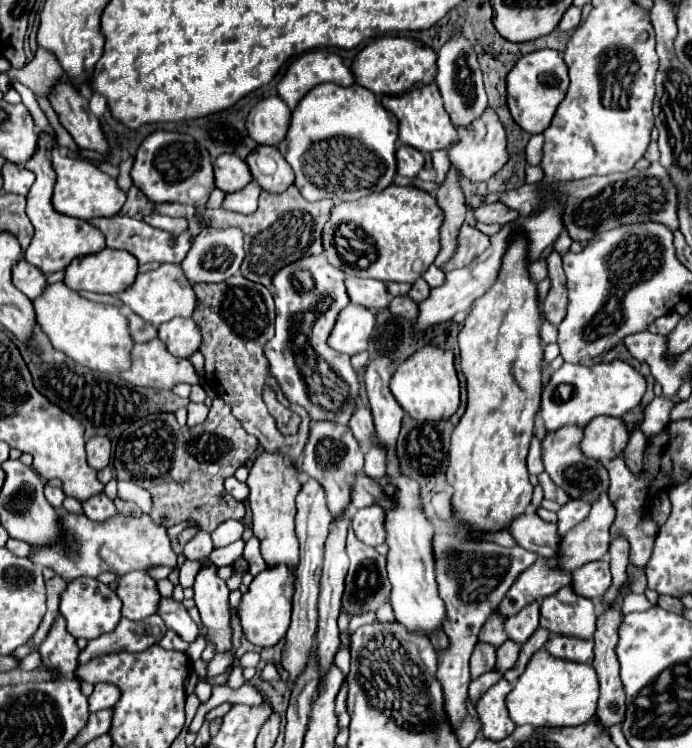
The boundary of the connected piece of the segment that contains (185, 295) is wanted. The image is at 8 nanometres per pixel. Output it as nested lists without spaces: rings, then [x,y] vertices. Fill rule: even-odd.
[[[165,263],[155,271],[137,275],[133,285],[129,285],[123,293],[119,293],[119,299],[127,307],[131,307],[133,313],[137,313],[147,323],[153,323],[155,327],[159,327],[165,321],[171,321],[173,317],[191,317],[191,313],[195,309],[195,301],[197,301],[193,289],[191,289],[191,283],[183,275],[181,267],[171,265],[171,263]]]

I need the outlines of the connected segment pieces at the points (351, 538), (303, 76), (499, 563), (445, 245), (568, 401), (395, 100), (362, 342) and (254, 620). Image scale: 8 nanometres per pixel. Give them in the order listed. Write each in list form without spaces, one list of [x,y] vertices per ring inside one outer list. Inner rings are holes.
[[[349,529],[347,535],[347,555],[351,559],[347,581],[345,581],[345,593],[343,593],[343,609],[347,609],[351,615],[361,615],[365,611],[377,611],[377,607],[389,597],[391,583],[385,571],[385,559],[369,545],[363,545],[355,533]]]
[[[307,51],[287,67],[283,79],[277,85],[277,93],[287,103],[287,107],[295,109],[295,105],[309,89],[327,81],[341,87],[351,87],[355,83],[349,67],[343,65],[339,55]]]
[[[437,533],[433,539],[435,551],[435,571],[439,583],[439,597],[447,605],[447,617],[443,621],[443,631],[451,639],[451,647],[439,653],[437,677],[445,693],[445,709],[451,719],[451,725],[457,729],[459,721],[465,717],[465,699],[467,687],[471,683],[469,675],[469,657],[477,643],[479,631],[487,621],[493,607],[503,599],[511,589],[515,579],[535,563],[535,553],[523,547],[499,547],[497,543],[475,543],[449,533]],[[507,555],[507,557],[505,557]]]
[[[455,169],[449,171],[447,179],[443,181],[441,189],[437,191],[437,203],[445,213],[445,219],[441,225],[441,251],[435,259],[435,265],[441,267],[455,253],[457,231],[465,219],[465,197],[461,193],[459,173]]]
[[[613,359],[611,363],[597,363],[595,367],[563,363],[563,367],[555,371],[549,383],[543,387],[539,413],[545,421],[547,431],[555,431],[569,423],[585,427],[593,417],[599,415],[609,415],[609,417],[625,415],[641,401],[645,387],[647,387],[645,379],[629,363],[621,359]]]
[[[435,83],[417,87],[413,91],[403,93],[403,95],[383,97],[381,103],[383,103],[383,107],[387,107],[387,111],[391,111],[397,117],[397,121],[399,121],[399,141],[403,145],[415,147],[423,153],[431,153],[431,151],[437,151],[437,149],[447,149],[447,147],[451,147],[459,141],[459,133],[453,127],[445,109],[443,109],[443,99],[441,99],[441,93],[439,93]]]
[[[349,303],[337,317],[337,323],[329,335],[329,345],[339,353],[357,355],[367,349],[373,327],[375,313],[367,307]]]
[[[285,565],[265,569],[253,579],[253,583],[249,585],[249,591],[241,597],[241,603],[237,607],[237,617],[241,621],[243,637],[255,647],[261,647],[261,649],[273,647],[285,637],[289,629],[289,619],[291,619],[293,581],[295,581],[295,571],[289,571]]]

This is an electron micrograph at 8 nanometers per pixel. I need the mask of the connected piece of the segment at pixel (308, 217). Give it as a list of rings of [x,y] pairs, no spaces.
[[[291,185],[287,191],[279,195],[263,191],[259,197],[259,207],[251,215],[231,213],[225,209],[207,209],[205,219],[211,227],[239,227],[245,233],[245,259],[239,273],[245,279],[251,279],[271,289],[271,277],[275,275],[275,271],[305,255],[323,253],[321,229],[331,213],[331,207],[333,207],[331,199],[321,199],[315,203],[305,201],[299,189]]]

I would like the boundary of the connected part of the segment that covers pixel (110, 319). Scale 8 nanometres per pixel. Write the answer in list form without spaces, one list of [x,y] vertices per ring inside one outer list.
[[[65,283],[47,285],[47,291],[33,299],[33,309],[37,323],[47,333],[55,349],[69,355],[73,361],[91,367],[103,373],[117,373],[129,369],[129,351],[133,339],[127,331],[127,319],[119,307],[93,303],[81,297],[77,291],[71,291]]]

